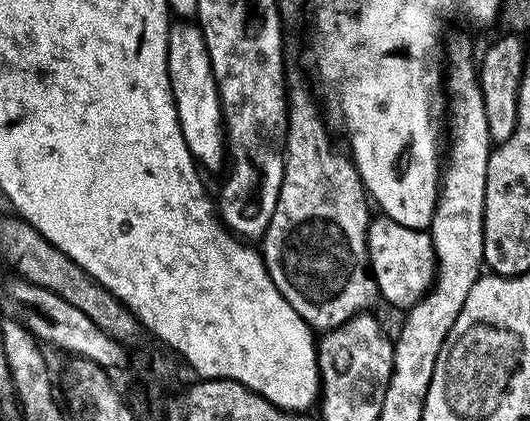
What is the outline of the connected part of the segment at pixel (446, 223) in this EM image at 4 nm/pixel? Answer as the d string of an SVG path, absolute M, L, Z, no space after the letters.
M462 41L450 53L450 61L454 64L450 73L450 93L454 96L450 105L450 150L444 153L444 164L440 169L440 196L433 202L434 214L428 226L434 244L434 284L415 305L405 310L402 330L398 337L396 333L394 341L395 378L434 377L436 355L456 321L456 315L462 310L468 291L472 291L484 273L484 187L492 148L492 130L484 111L476 61L470 58L469 49L469 43Z

